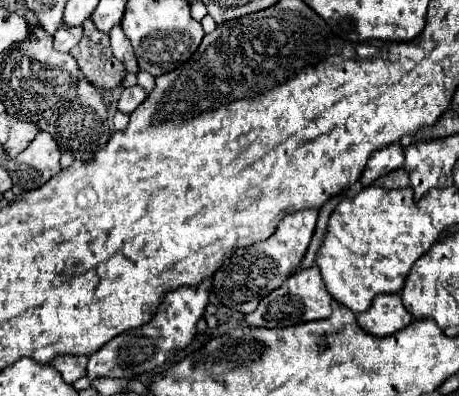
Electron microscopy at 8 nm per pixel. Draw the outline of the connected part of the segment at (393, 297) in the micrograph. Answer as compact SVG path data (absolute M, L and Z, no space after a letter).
M381 294L373 300L367 312L357 314L357 324L371 336L391 336L409 326L413 316L405 310L399 294Z

